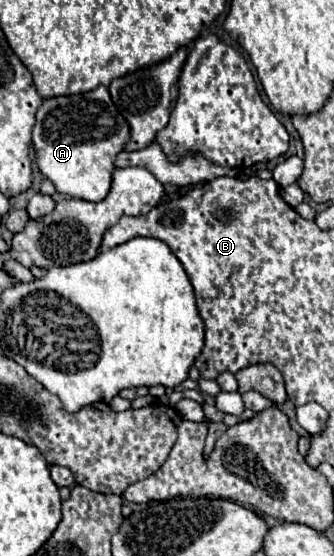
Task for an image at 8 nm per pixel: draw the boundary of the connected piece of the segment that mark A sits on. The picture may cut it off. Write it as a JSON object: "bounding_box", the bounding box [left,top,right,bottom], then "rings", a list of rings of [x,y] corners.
{"bounding_box":[32,87,128,201],"rings":[[[106,87],[80,95],[44,99],[32,129],[40,173],[54,183],[58,193],[84,201],[102,201],[108,195],[116,153],[124,149],[128,137],[128,123],[118,113]]]}

